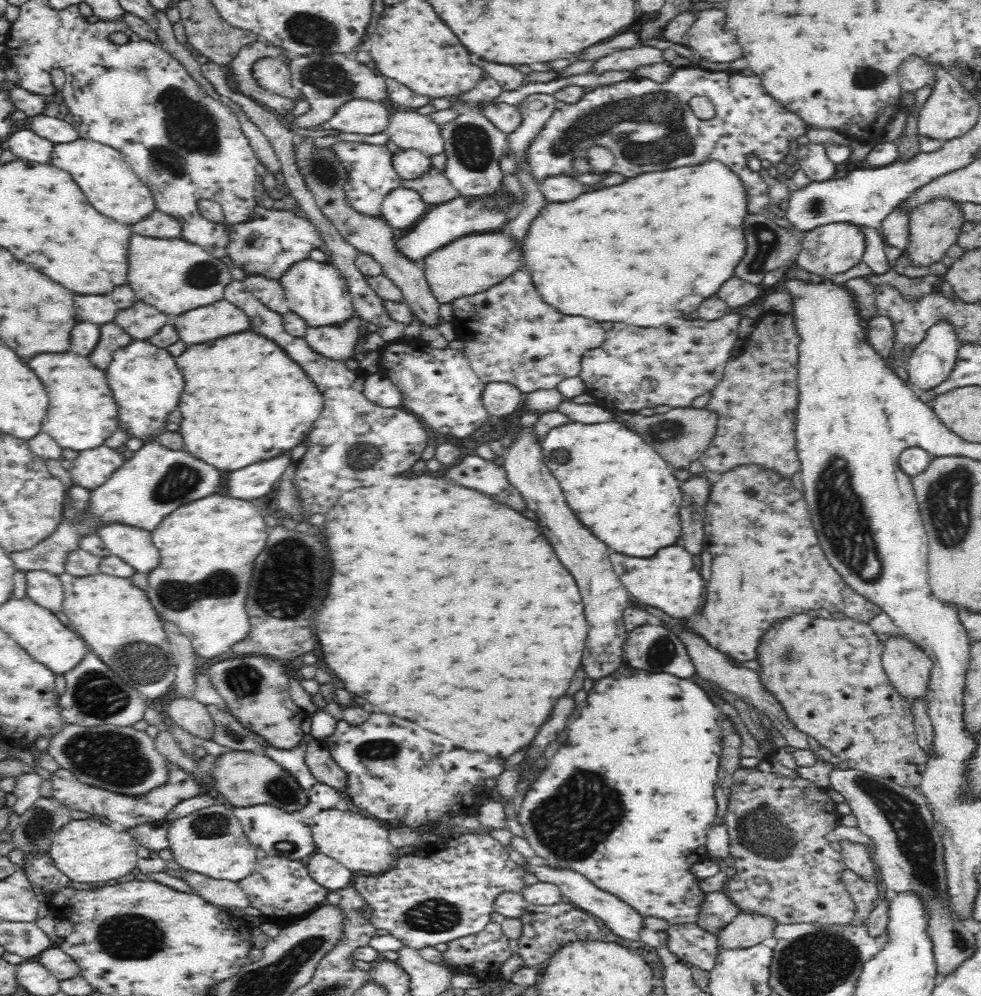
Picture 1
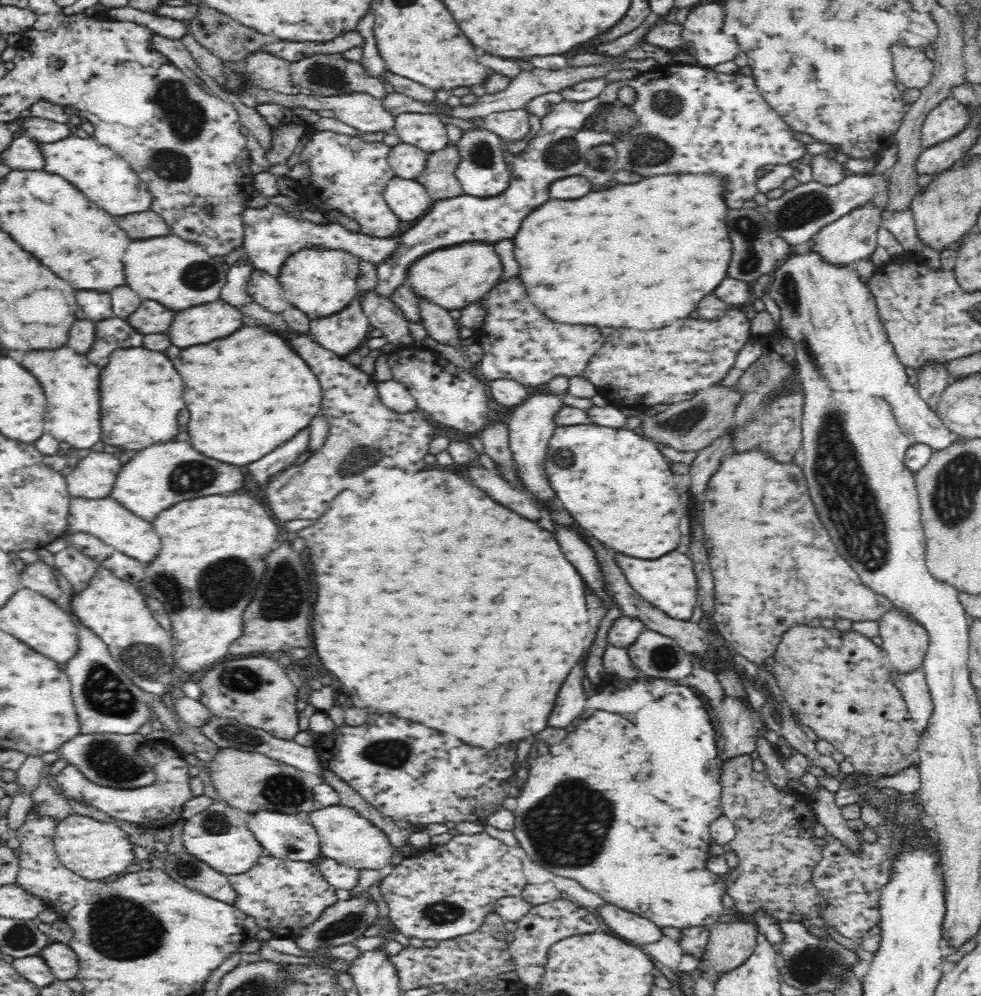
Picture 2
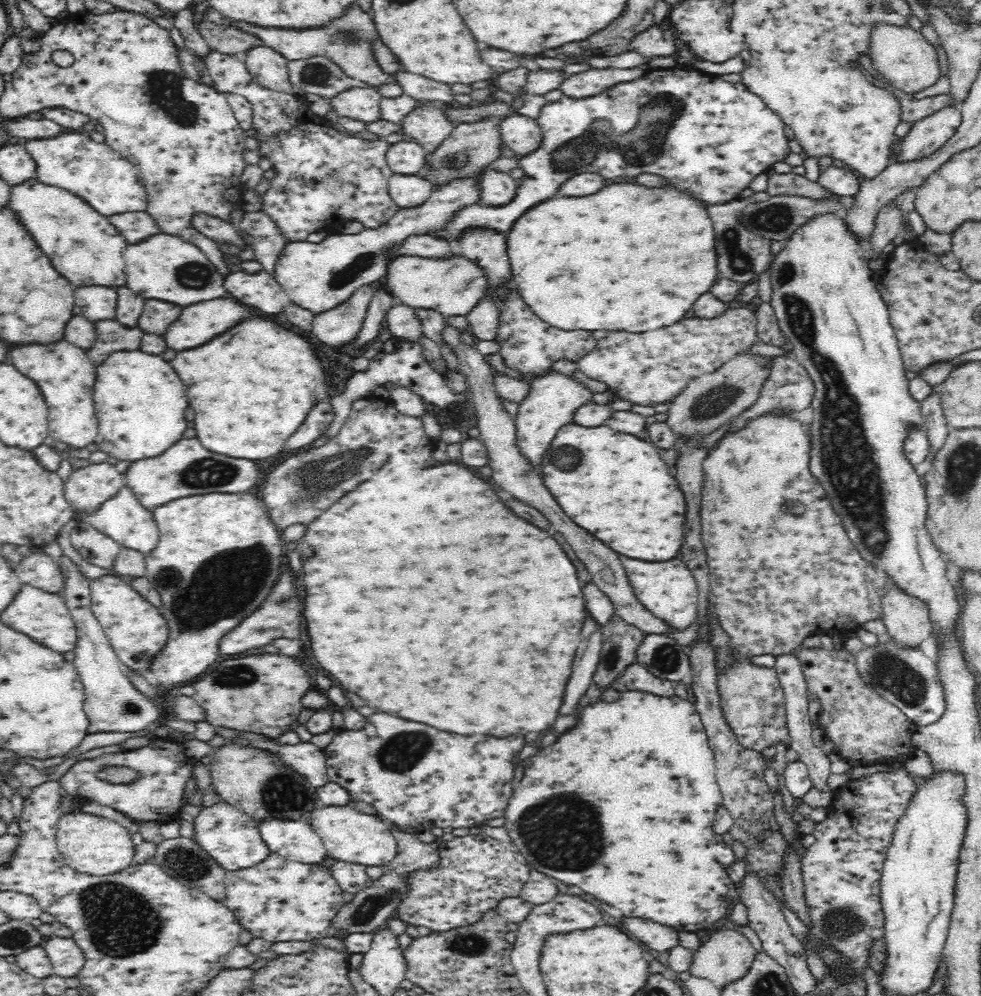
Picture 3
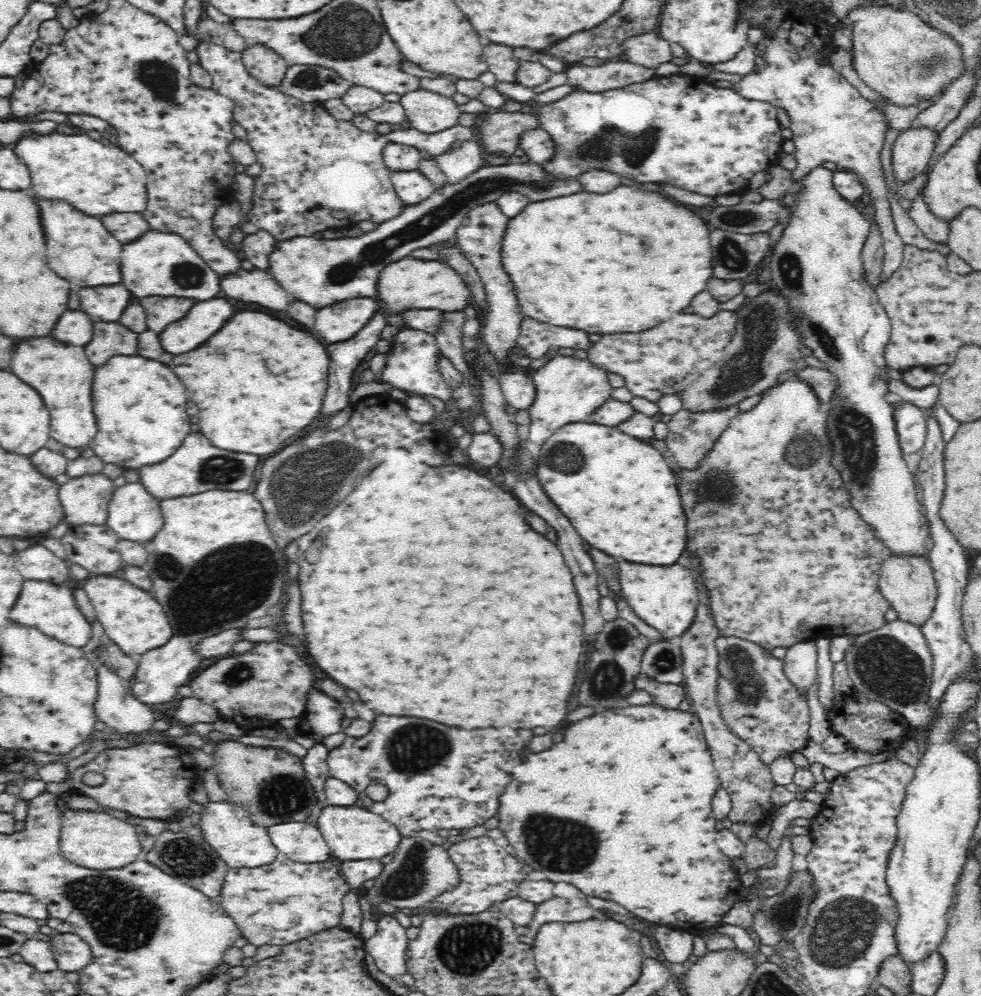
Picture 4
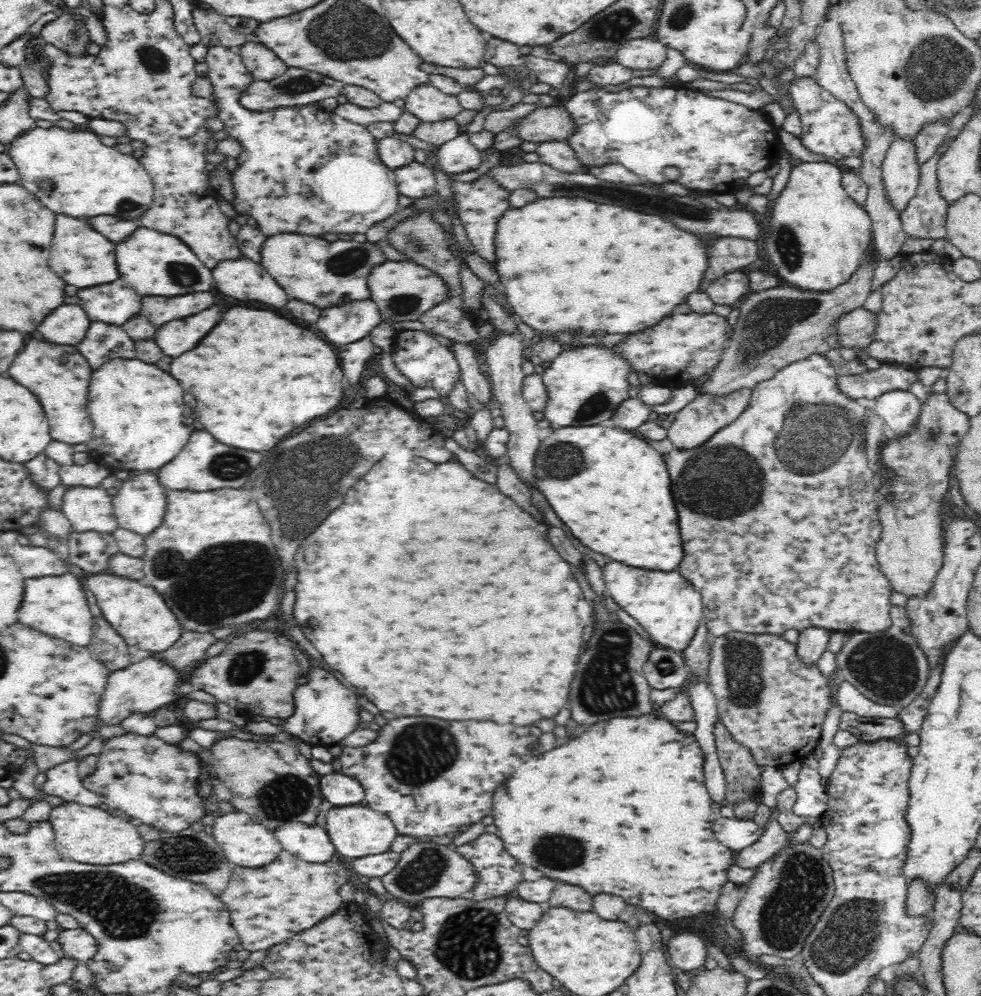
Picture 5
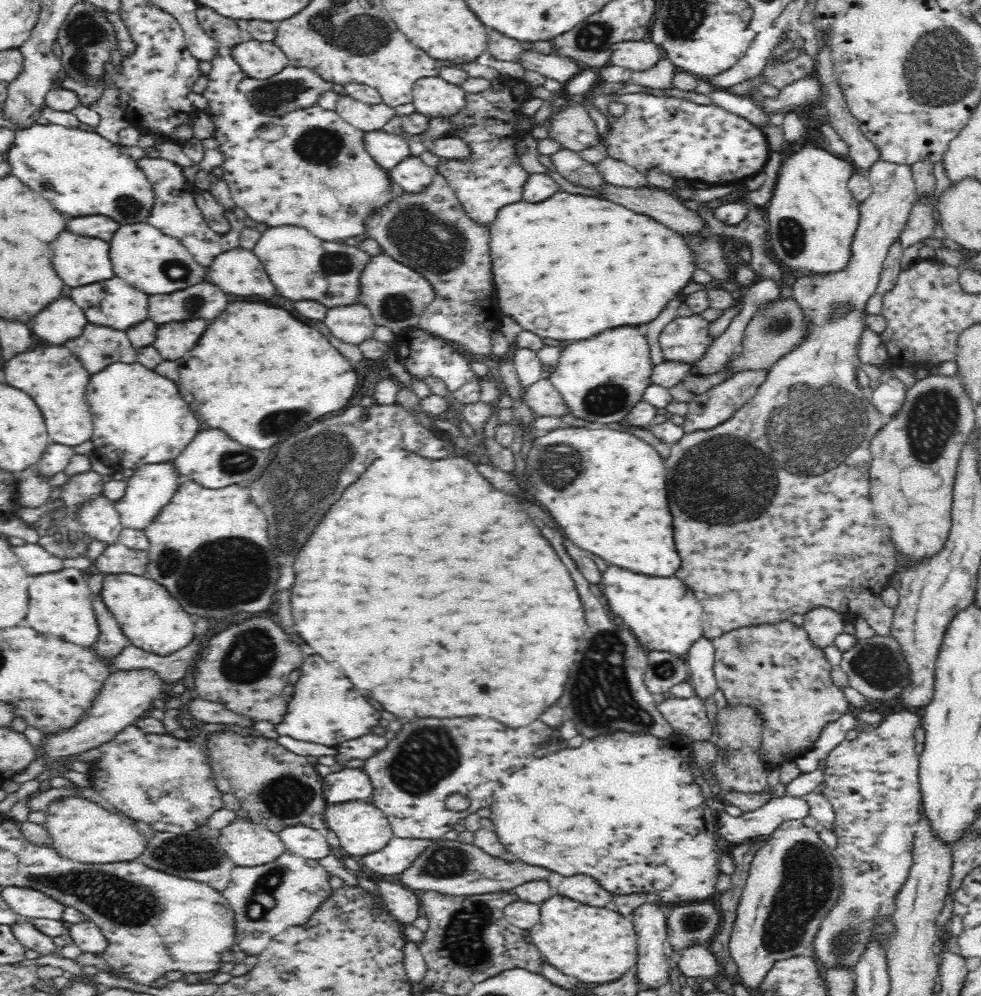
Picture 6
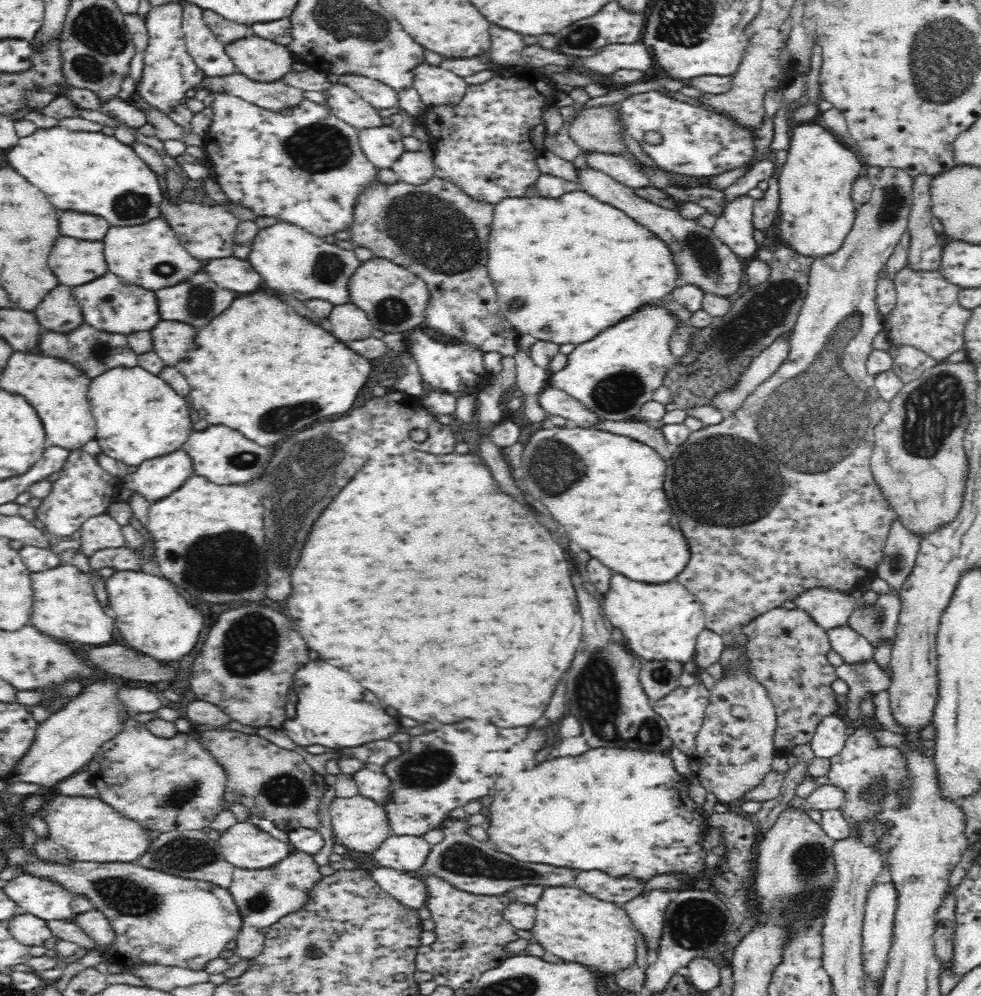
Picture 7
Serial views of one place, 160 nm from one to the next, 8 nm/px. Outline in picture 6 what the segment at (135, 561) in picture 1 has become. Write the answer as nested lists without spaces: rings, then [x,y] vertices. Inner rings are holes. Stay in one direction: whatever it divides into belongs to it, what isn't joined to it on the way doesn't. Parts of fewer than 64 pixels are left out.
[[[172,461],[141,466],[132,477],[126,478],[126,481],[126,492],[120,500],[114,502],[114,506],[120,515],[123,528],[134,527],[136,530],[145,530],[154,522],[162,508],[172,500],[182,482],[175,473]]]

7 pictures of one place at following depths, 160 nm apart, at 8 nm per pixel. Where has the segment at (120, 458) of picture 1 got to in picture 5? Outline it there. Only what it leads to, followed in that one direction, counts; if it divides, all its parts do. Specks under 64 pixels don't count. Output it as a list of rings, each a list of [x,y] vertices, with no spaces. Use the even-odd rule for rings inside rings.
[[[101,485],[98,487],[74,486],[74,488],[65,490],[60,508],[62,508],[63,516],[71,522],[72,530],[76,532],[98,531],[113,533],[118,529],[118,525],[115,522],[112,499],[113,497]]]

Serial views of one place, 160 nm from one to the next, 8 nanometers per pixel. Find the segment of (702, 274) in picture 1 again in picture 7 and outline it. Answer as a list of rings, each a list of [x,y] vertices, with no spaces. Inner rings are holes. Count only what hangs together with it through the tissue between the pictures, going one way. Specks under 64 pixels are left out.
[[[568,192],[568,194],[562,194],[562,198],[506,198],[506,202],[500,202],[494,208],[494,224],[490,230],[488,256],[490,256],[490,262],[487,269],[490,270],[489,275],[494,282],[502,314],[526,340],[538,338],[538,340],[555,342],[559,345],[577,345],[586,342],[600,334],[604,328],[610,328],[612,324],[618,324],[624,318],[632,317],[632,314],[636,315],[636,312],[640,312],[644,306],[656,306],[665,302],[668,300],[666,296],[681,283],[680,269],[674,260],[674,252],[668,248],[668,244],[662,238],[658,238],[640,222],[626,216],[622,210],[596,200],[588,196],[586,192]]]

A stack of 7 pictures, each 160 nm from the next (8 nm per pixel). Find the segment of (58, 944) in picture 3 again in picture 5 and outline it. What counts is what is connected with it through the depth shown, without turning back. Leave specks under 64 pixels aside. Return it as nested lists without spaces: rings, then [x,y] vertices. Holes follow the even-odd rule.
[[[83,929],[59,930],[58,933],[56,942],[62,946],[64,959],[79,964],[86,963],[96,955],[97,944],[94,938]]]

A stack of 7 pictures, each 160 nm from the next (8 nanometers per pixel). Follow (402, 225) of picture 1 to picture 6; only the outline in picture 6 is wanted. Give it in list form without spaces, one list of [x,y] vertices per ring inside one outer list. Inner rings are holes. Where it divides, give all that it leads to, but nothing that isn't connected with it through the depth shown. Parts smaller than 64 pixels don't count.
[[[410,156],[400,164],[389,169],[389,175],[400,184],[404,193],[418,194],[432,184],[433,176],[437,170],[429,167],[418,156]]]

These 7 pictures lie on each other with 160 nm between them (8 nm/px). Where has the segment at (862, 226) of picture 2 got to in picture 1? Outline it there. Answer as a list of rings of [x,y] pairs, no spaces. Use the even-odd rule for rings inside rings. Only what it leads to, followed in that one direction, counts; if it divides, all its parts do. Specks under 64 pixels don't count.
[[[834,222],[806,231],[796,264],[808,274],[808,278],[824,280],[842,274],[861,261],[864,252],[863,234],[859,225],[849,222]]]

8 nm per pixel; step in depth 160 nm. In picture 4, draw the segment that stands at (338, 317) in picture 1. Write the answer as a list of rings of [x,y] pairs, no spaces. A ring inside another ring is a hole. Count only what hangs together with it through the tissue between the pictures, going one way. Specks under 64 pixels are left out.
[[[493,161],[493,163],[480,167],[476,172],[461,178],[459,181],[447,182],[442,188],[434,189],[434,192],[428,198],[425,198],[416,206],[405,205],[395,218],[378,223],[374,230],[364,232],[364,234],[360,234],[360,236],[355,238],[352,236],[352,238],[324,239],[320,236],[312,236],[279,241],[277,244],[278,250],[274,250],[274,258],[270,258],[270,272],[276,274],[274,278],[278,280],[278,284],[282,282],[282,288],[292,298],[296,298],[300,302],[306,302],[306,304],[310,304],[316,310],[349,298],[377,298],[378,278],[380,278],[380,272],[384,270],[385,266],[401,258],[408,257],[409,254],[412,254],[418,248],[426,248],[451,240],[470,210],[476,208],[476,206],[482,206],[482,204],[495,202],[495,198],[498,198],[498,195],[506,191],[516,191],[530,198],[530,200],[534,200],[534,202],[540,202],[540,200],[558,198],[562,194],[580,192],[580,188],[578,188],[576,180],[572,180],[572,178],[566,178],[566,180],[549,178],[536,163],[513,163],[508,161],[494,163]]]

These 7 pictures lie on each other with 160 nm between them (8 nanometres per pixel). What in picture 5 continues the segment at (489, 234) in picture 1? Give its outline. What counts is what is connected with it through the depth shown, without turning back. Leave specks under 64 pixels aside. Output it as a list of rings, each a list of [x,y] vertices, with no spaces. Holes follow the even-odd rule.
[[[412,260],[404,262],[386,262],[373,268],[368,280],[370,299],[376,303],[384,321],[417,320],[419,316],[433,306],[446,302],[453,294],[448,282],[430,267],[422,266]]]

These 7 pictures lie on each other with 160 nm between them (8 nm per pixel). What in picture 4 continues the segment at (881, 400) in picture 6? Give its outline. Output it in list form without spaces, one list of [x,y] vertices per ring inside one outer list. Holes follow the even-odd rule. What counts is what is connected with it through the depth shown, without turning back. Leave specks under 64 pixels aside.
[[[898,402],[896,412],[897,432],[903,455],[916,455],[925,446],[927,416],[923,411],[907,402]]]

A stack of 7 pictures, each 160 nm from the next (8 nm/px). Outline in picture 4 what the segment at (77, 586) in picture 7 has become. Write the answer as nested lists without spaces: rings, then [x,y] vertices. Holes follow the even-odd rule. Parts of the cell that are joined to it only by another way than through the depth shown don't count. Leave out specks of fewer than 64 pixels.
[[[24,582],[20,598],[10,610],[10,620],[22,626],[32,626],[38,632],[45,634],[52,640],[57,640],[62,644],[82,648],[87,644],[92,636],[92,628],[82,613],[76,608],[72,598],[72,590],[66,586],[56,586],[46,584],[46,582]]]

